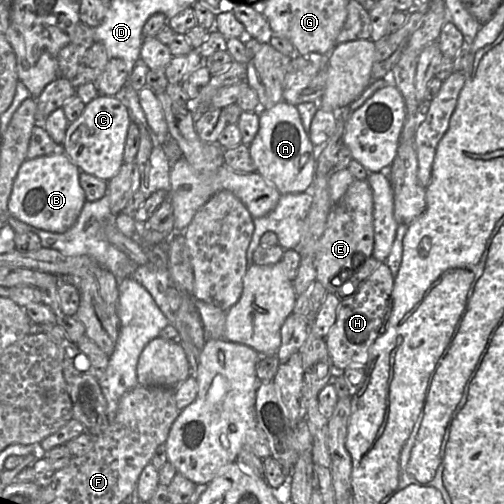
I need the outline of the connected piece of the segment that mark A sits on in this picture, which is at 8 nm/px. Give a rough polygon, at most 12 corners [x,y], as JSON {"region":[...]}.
{"region":[[297,107],[258,112],[248,146],[281,195],[310,191],[318,149]]}

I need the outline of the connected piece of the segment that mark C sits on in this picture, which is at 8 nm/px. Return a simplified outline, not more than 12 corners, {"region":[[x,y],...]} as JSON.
{"region":[[99,94],[68,124],[63,152],[109,181],[124,163],[131,119]]}

